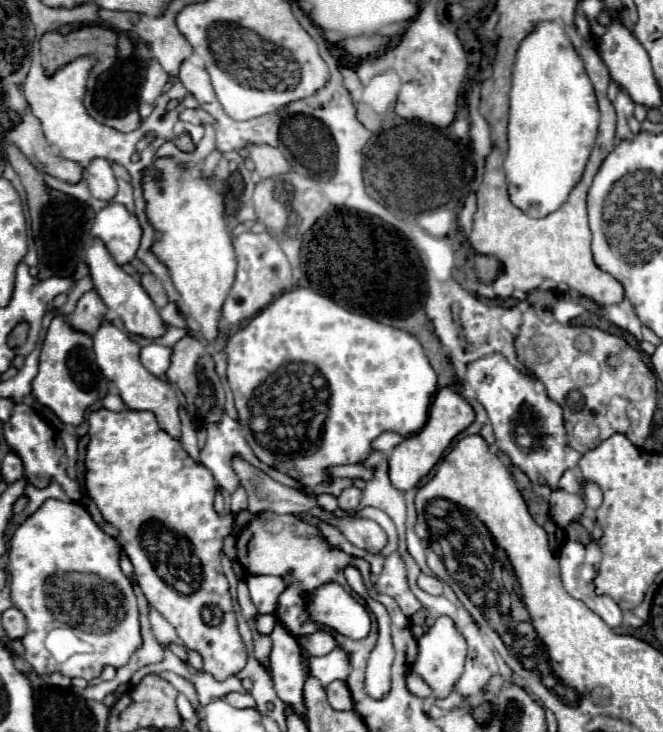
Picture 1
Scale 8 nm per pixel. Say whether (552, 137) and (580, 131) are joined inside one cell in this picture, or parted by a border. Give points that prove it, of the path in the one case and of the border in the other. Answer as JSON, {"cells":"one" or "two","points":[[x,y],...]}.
{"cells":"one","points":[[566,132]]}

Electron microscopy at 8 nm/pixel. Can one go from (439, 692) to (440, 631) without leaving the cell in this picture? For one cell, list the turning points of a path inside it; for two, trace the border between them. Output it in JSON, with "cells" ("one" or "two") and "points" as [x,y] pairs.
{"cells":"one","points":[[444,675]]}

